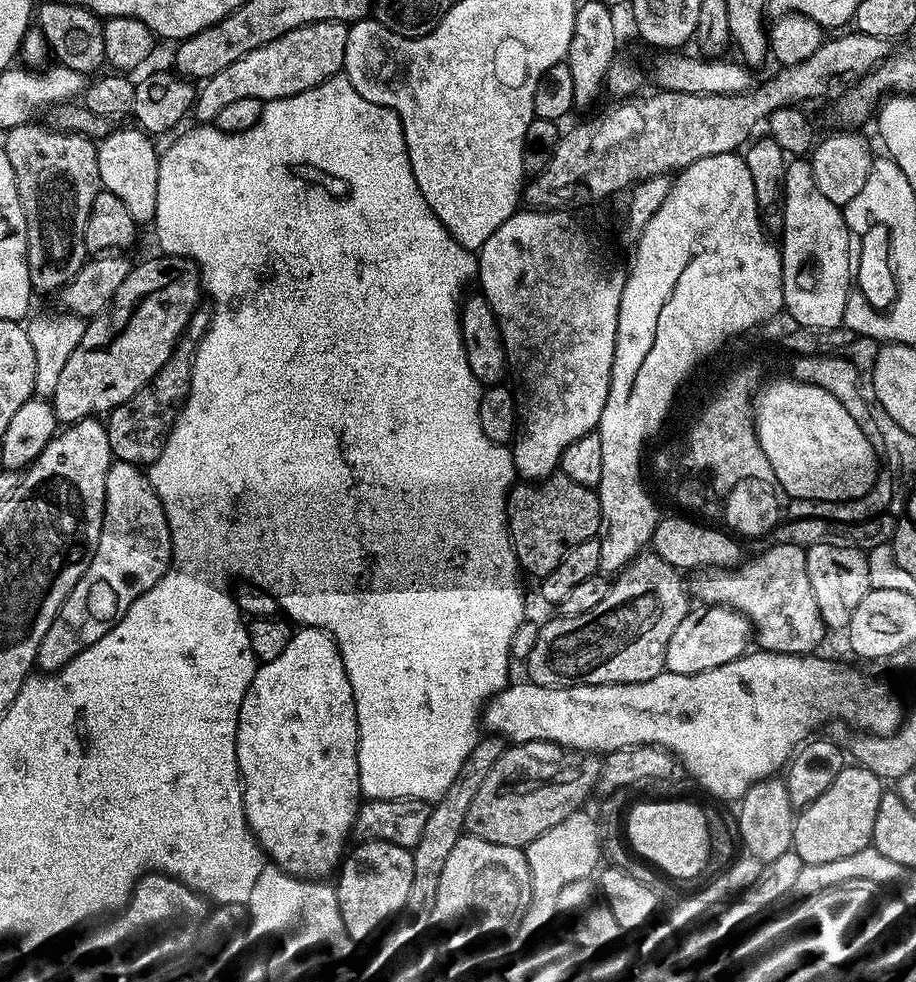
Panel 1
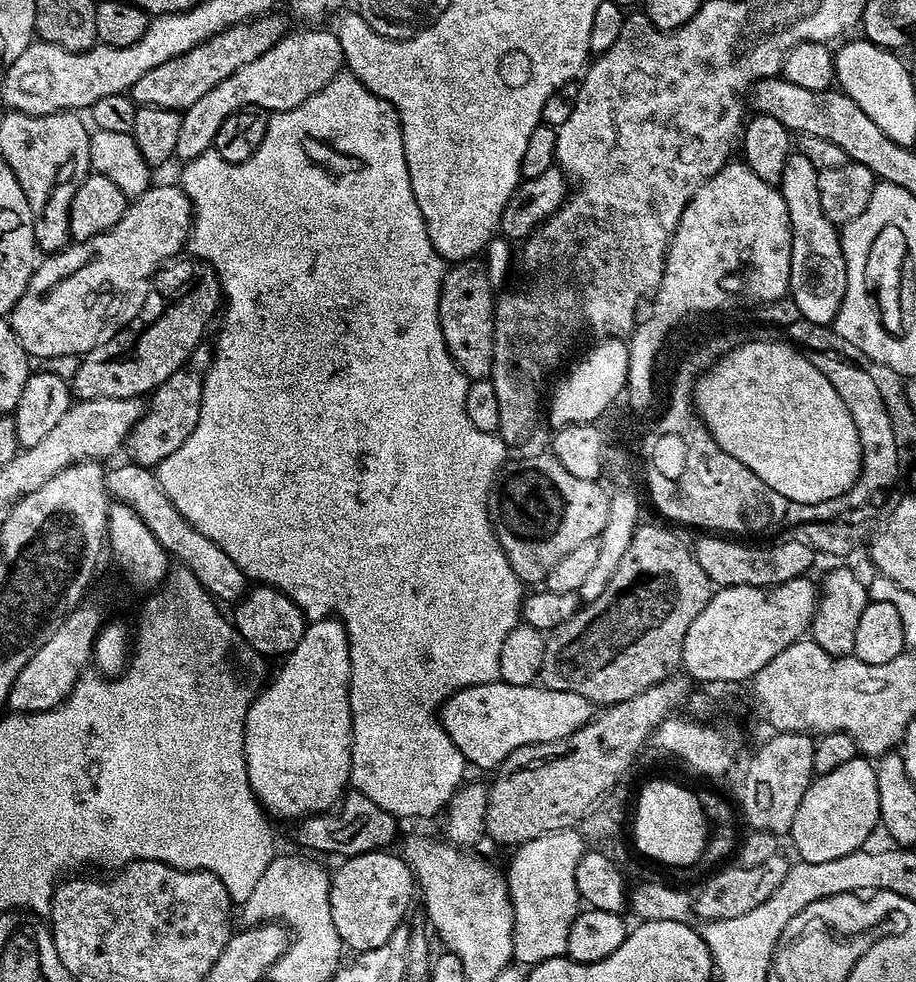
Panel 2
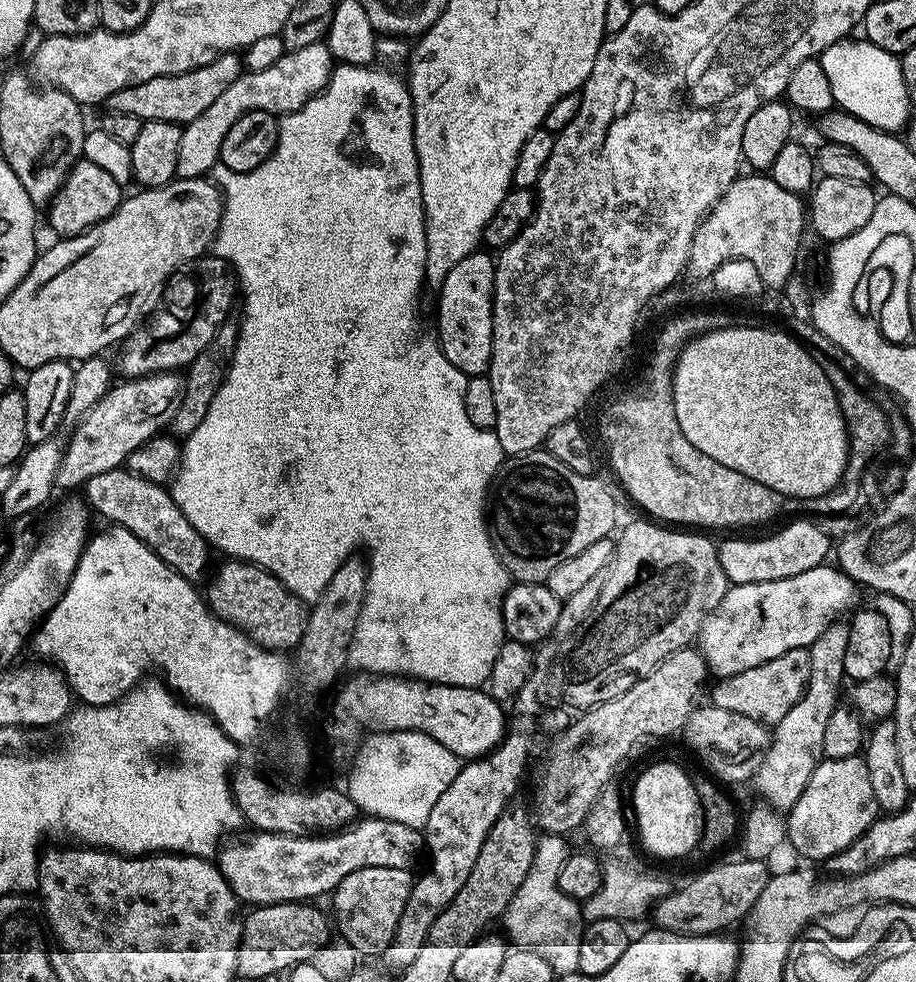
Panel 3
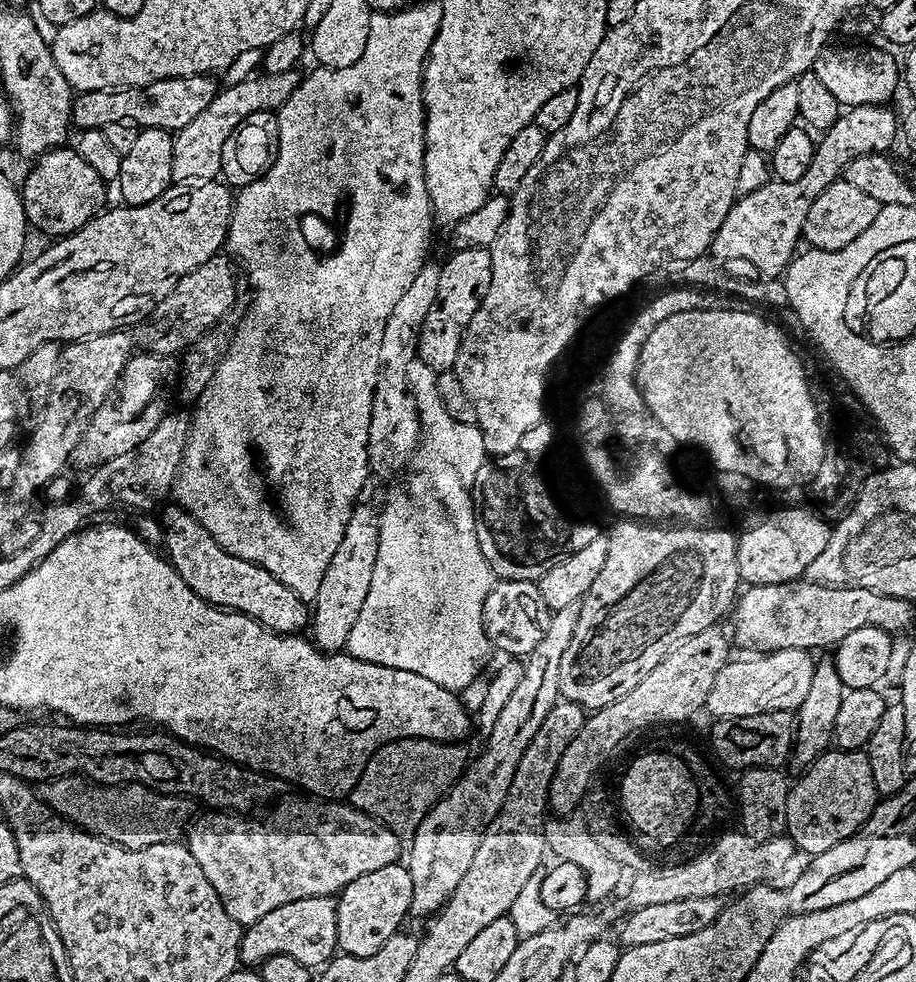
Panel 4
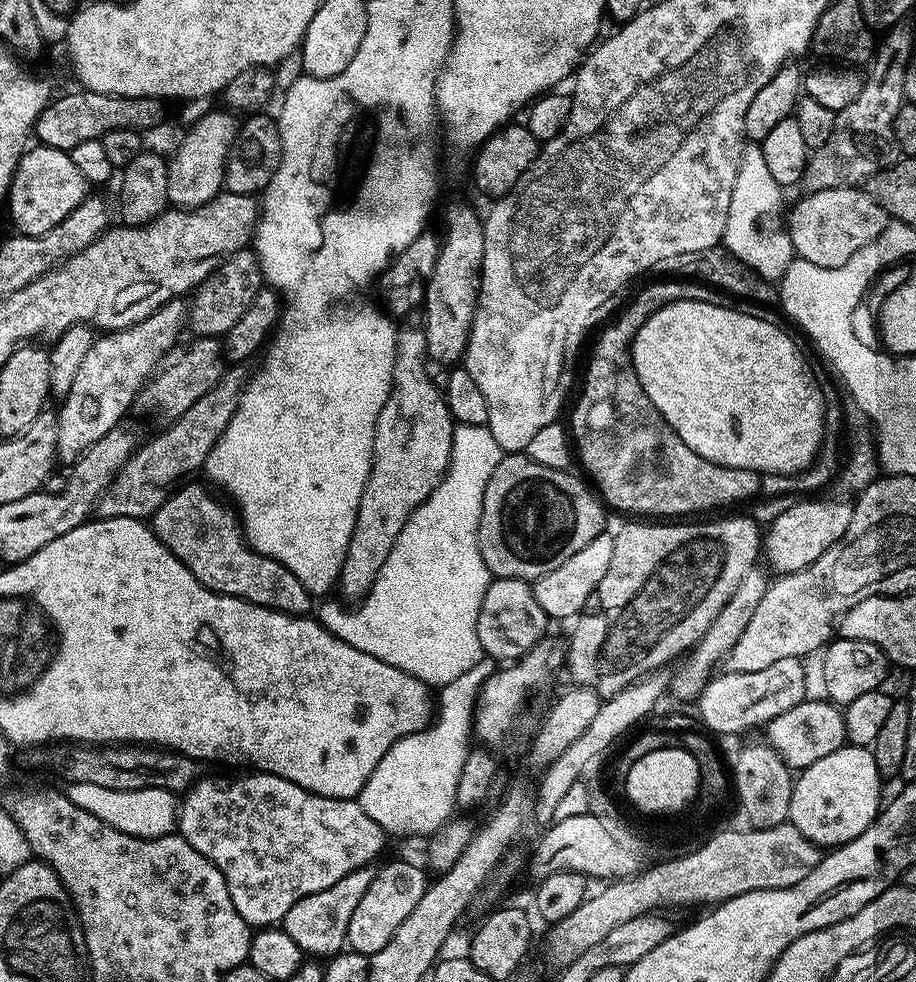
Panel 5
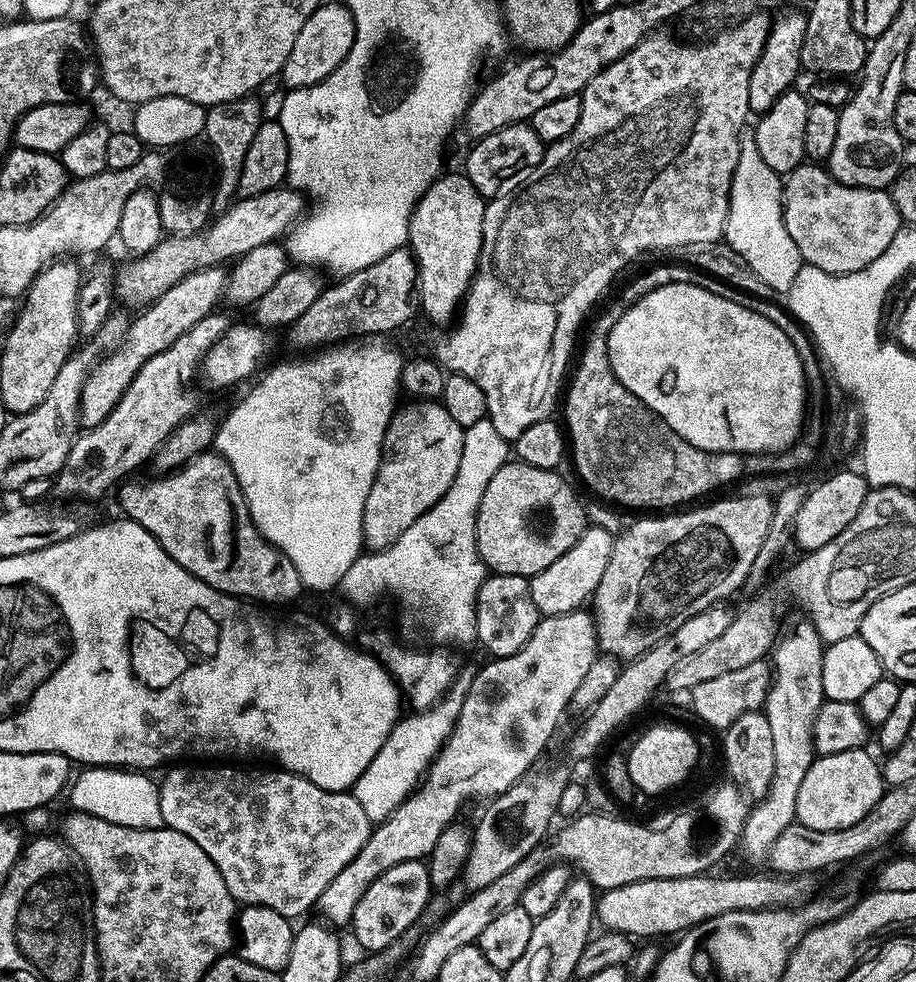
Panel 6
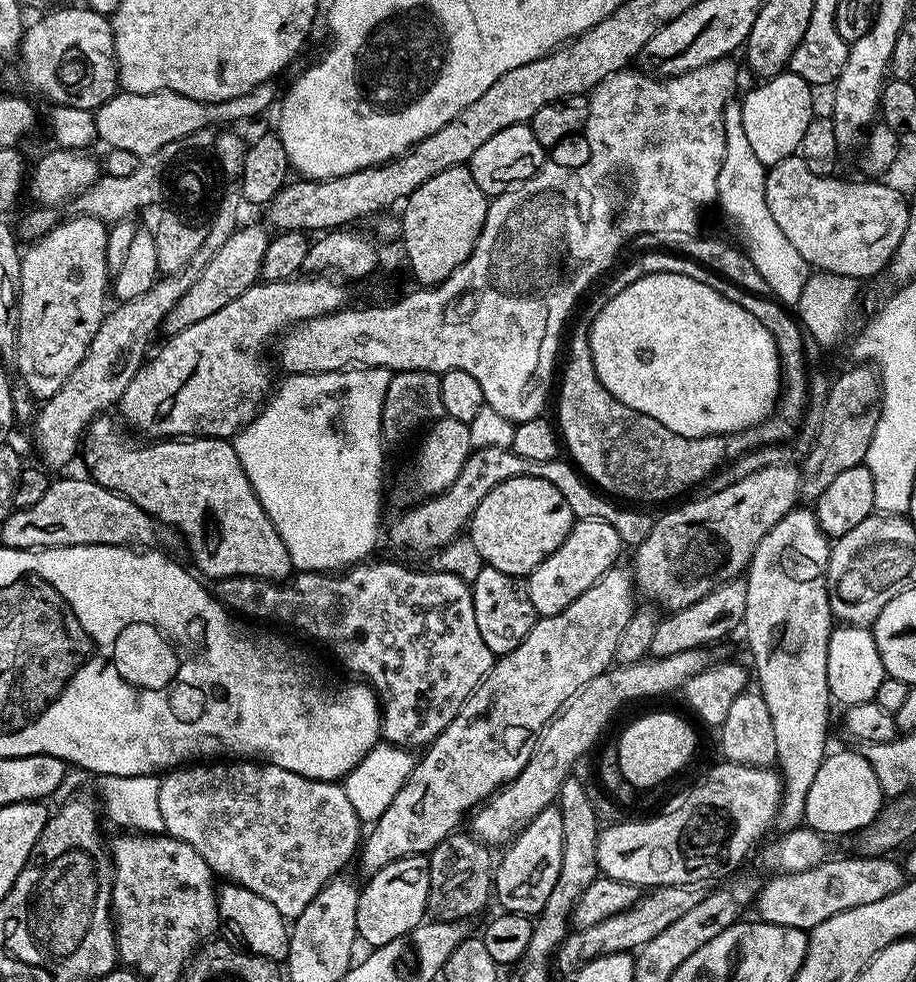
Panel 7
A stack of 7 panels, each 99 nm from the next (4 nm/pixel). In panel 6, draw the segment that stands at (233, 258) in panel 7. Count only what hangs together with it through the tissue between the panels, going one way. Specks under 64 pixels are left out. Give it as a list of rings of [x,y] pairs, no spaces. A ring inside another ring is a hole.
[[[223,267],[203,268],[192,272],[168,291],[164,291],[138,318],[131,321],[126,339],[117,350],[112,350],[89,374],[80,398],[80,421],[83,427],[93,428],[105,420],[117,402],[121,400],[126,387],[133,381],[134,374],[150,357],[160,354],[174,344],[191,326],[219,307],[224,297],[227,273]]]

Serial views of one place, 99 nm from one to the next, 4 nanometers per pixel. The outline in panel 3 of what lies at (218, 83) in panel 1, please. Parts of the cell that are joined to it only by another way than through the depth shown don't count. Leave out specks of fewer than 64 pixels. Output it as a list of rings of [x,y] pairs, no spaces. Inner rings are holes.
[[[319,42],[302,49],[285,51],[273,64],[260,68],[257,72],[245,71],[198,118],[194,118],[182,128],[182,142],[178,146],[178,162],[176,163],[176,176],[181,180],[190,178],[204,178],[216,167],[222,138],[230,131],[230,126],[242,118],[242,114],[262,110],[273,114],[287,114],[296,112],[307,100],[317,96],[332,78],[334,61],[332,52],[327,43]]]

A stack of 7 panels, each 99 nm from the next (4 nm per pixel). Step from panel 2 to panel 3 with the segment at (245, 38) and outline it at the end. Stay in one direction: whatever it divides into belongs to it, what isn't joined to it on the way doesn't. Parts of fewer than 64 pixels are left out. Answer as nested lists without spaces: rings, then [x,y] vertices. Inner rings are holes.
[[[225,52],[217,55],[213,64],[204,62],[182,74],[159,76],[138,86],[126,86],[126,90],[118,90],[106,101],[107,107],[122,114],[134,114],[134,118],[141,122],[165,120],[183,126],[198,118],[198,114],[202,114],[202,110],[206,110],[206,106],[210,106],[210,102],[214,102],[214,98],[218,98],[226,86],[240,77],[242,67],[238,57],[236,52]]]

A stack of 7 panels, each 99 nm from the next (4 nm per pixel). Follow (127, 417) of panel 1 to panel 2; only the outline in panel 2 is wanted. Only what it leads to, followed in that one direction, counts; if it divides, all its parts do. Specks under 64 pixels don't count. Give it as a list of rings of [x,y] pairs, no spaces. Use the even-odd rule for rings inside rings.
[[[200,350],[193,352],[186,364],[174,370],[174,374],[170,374],[170,378],[166,378],[166,382],[162,382],[162,386],[158,386],[147,397],[143,414],[138,422],[134,422],[130,434],[124,439],[123,451],[128,452],[127,459],[131,463],[155,469],[156,465],[170,458],[170,454],[174,454],[174,450],[178,450],[178,446],[182,446],[182,442],[190,438],[194,426],[198,426],[204,373],[209,366],[209,361],[202,353]]]

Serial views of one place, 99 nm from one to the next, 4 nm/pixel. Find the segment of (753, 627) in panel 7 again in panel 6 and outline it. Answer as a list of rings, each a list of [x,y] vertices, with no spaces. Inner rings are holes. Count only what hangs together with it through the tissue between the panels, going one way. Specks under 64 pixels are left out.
[[[810,622],[803,623],[794,625],[785,636],[783,633],[773,643],[770,653],[772,685],[762,711],[770,722],[774,741],[774,778],[764,799],[749,811],[738,845],[752,864],[762,864],[774,842],[778,842],[778,834],[796,820],[798,790],[806,778],[806,770],[810,770],[817,758],[812,731],[814,718],[826,699],[826,645],[815,626]]]

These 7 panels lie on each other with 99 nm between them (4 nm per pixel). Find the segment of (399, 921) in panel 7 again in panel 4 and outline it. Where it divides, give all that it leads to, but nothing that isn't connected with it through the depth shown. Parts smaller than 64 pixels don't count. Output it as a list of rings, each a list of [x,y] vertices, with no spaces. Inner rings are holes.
[[[403,863],[382,866],[382,870],[370,870],[362,878],[354,878],[339,893],[336,903],[338,914],[338,948],[345,956],[366,958],[378,954],[394,933],[401,931],[404,919],[409,919],[414,898],[414,878]]]

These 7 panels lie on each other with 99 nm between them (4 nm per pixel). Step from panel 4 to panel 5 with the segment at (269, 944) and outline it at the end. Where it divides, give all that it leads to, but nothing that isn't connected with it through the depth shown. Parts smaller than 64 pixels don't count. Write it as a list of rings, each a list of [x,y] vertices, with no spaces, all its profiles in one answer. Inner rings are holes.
[[[371,867],[359,868],[346,874],[346,878],[339,880],[334,886],[318,890],[318,894],[310,894],[290,906],[283,918],[282,927],[300,948],[301,953],[308,955],[309,952],[312,955],[309,957],[312,958],[332,958],[345,951],[350,917],[358,907],[358,902],[362,902],[362,894],[366,894],[366,890],[370,888],[373,875]]]

